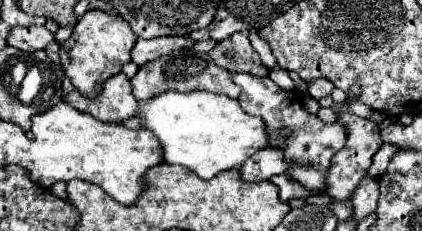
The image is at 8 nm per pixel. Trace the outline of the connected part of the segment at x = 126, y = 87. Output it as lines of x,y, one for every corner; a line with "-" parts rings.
123,72
105,80
101,92
95,98
83,96
79,90
73,90
73,92
65,94
63,100
67,104
71,104
73,108
77,108
79,112
87,112
87,114
91,114
103,122
127,120
135,114
135,108
139,104
131,96
129,78

